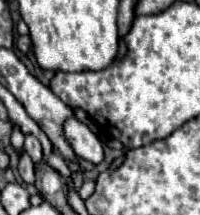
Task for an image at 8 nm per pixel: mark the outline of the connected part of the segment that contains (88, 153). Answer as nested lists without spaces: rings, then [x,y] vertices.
[[[74,116],[66,120],[64,134],[68,142],[72,144],[74,152],[78,154],[78,158],[88,160],[92,164],[100,164],[104,160],[104,148],[102,148],[100,138],[86,124],[78,122]]]

